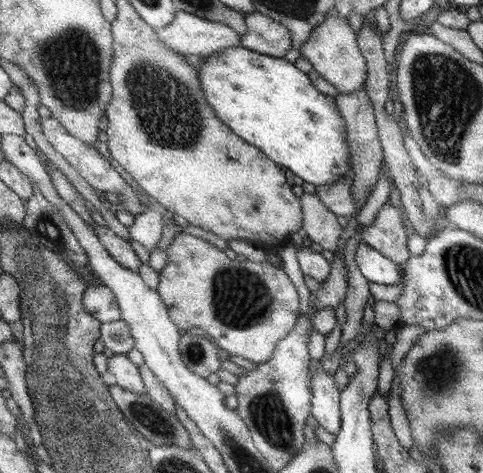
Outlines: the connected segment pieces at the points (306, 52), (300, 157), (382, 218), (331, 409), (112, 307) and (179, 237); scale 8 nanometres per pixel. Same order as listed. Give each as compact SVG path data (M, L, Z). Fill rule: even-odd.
M332 10L327 14L326 20L316 26L314 33L303 44L300 50L302 57L306 57L312 63L313 69L328 80L334 88L342 94L350 94L354 90L360 90L366 84L367 65L356 40L356 34L348 21L340 18L338 10Z
M240 45L208 56L199 66L201 68L197 68L200 70L200 86L219 118L240 138L259 147L277 165L290 169L304 182L310 182L316 188L342 180L348 173L348 167L353 167L352 150L348 144L348 126L338 110L335 98L320 94L312 86L306 73L300 72L294 64L283 58L273 58L247 50Z
M389 202L380 208L372 225L362 227L362 238L397 265L410 260L411 251L407 246L408 237L402 213Z
M311 360L312 417L330 434L338 435L341 430L341 391L333 375L324 372L320 361Z
M104 284L88 285L83 305L88 314L95 315L102 324L121 320L122 311L115 294Z
M186 233L176 234L165 251L168 259L159 274L157 290L179 328L185 333L194 327L201 328L212 342L232 356L242 356L257 364L270 361L276 345L292 332L301 316L298 292L282 267L232 260L208 241Z

